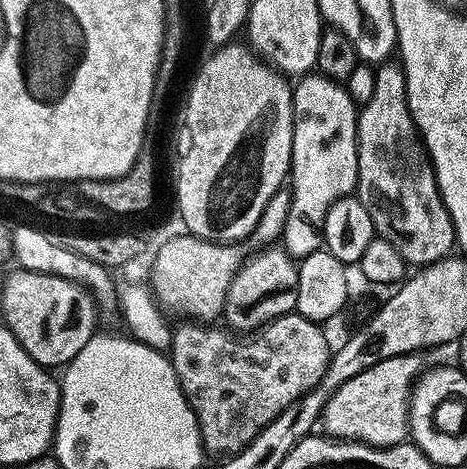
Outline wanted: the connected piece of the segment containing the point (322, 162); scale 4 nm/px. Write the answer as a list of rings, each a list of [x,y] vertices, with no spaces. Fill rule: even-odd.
[[[318,72],[300,77],[291,91],[293,100],[293,152],[291,153],[291,172],[289,189],[289,220],[285,220],[281,245],[292,258],[302,260],[323,246],[323,221],[331,205],[338,198],[345,198],[356,193],[359,185],[359,161],[357,160],[357,107],[349,96],[346,85],[325,78]]]

